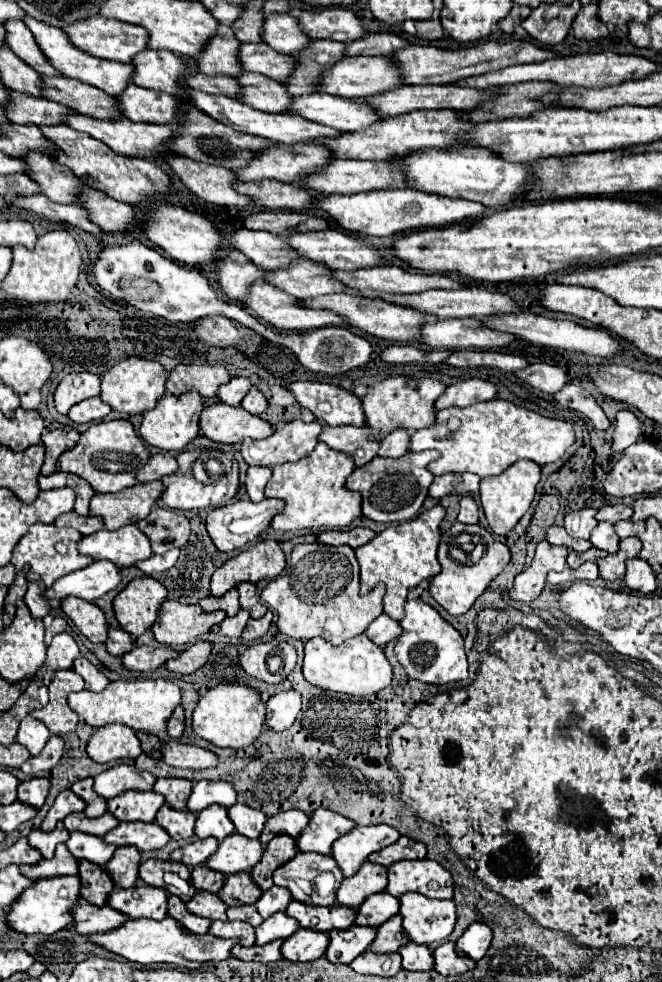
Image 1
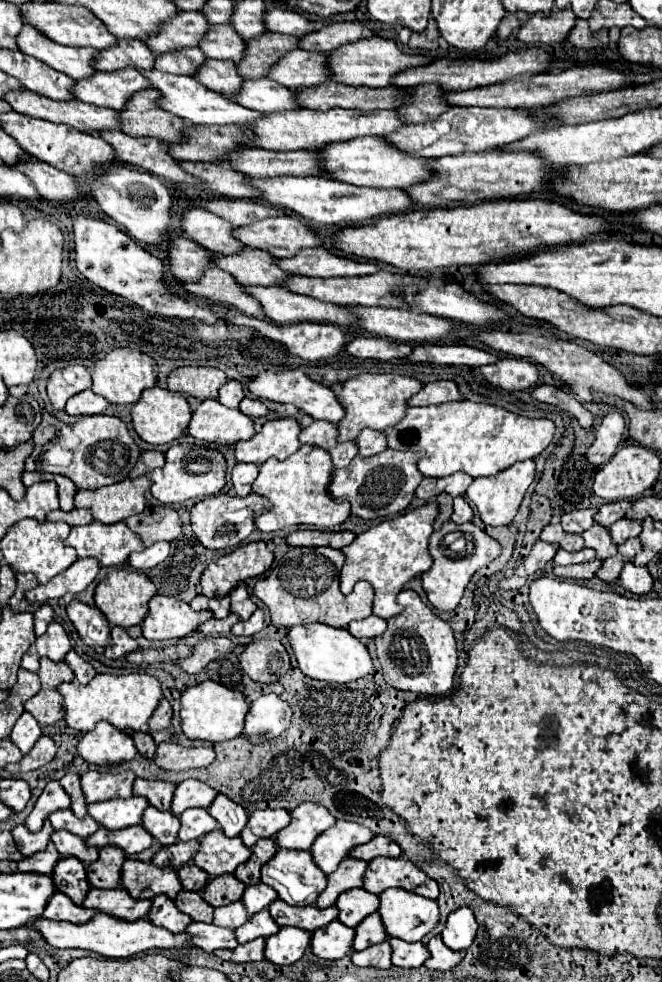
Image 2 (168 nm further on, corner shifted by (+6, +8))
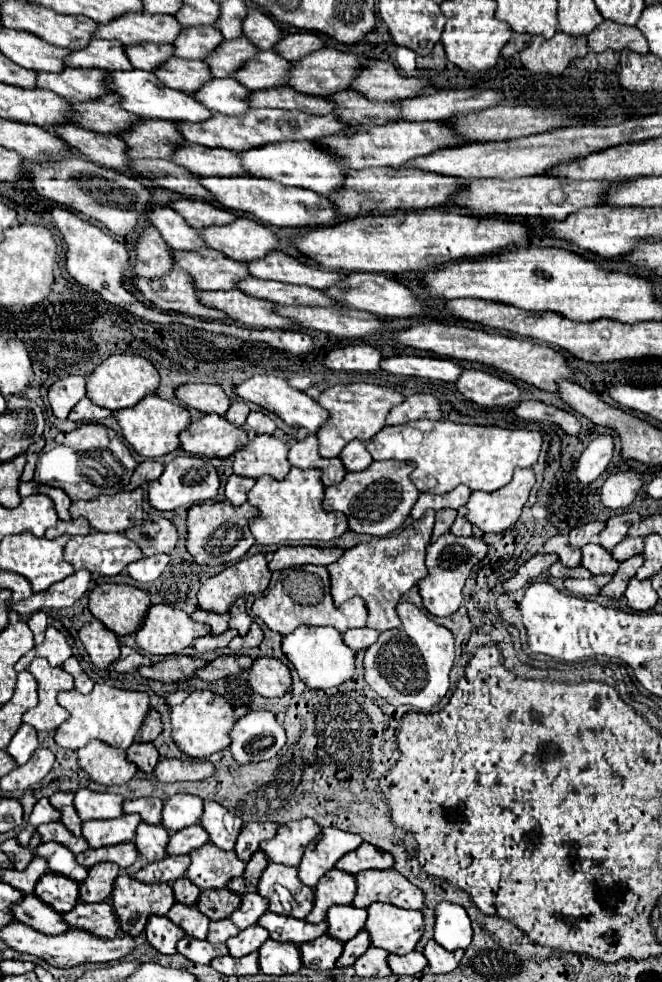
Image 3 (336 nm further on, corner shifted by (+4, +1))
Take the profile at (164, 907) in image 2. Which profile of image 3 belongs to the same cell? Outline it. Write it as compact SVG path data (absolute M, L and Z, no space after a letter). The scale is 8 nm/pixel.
M151 916L145 936L147 942L161 954L175 954L175 946L185 936L185 932L179 926L175 926L167 916Z

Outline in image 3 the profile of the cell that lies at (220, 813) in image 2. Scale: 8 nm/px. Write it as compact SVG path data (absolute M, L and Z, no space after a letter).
M205 802L205 810L199 818L199 824L207 830L211 844L223 850L233 850L243 820L217 802Z

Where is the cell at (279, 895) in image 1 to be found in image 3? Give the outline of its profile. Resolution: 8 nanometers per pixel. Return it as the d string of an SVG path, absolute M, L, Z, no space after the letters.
M255 892L255 894L243 894L239 908L229 918L239 930L245 930L253 926L265 912L267 912L267 900L263 900L263 896Z

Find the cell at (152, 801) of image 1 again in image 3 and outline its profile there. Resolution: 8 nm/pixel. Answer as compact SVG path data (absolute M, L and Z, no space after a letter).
M123 814L115 820L89 820L81 828L81 836L83 840L87 840L89 848L133 842L139 822L141 822L139 814Z

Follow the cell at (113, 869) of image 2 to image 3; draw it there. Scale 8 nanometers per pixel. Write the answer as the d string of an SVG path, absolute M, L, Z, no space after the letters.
M111 862L95 864L89 868L89 876L83 884L79 884L79 900L83 902L105 902L111 892L115 878L119 876L119 868Z

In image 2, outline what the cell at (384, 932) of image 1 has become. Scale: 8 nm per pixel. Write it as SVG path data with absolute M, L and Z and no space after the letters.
M373 913L369 917L365 917L361 921L361 925L355 929L355 941L353 941L353 949L361 951L365 947L371 947L375 943L381 941L389 941L389 935L385 933L385 927L381 925L381 915Z

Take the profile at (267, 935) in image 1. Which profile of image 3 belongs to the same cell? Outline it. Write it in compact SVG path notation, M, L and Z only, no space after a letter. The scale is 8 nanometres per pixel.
M255 924L255 926L251 926L251 928L241 930L235 938L227 940L227 948L229 948L229 954L231 954L233 958L239 958L239 956L257 952L259 946L261 946L267 938L269 938L267 930L261 928L259 924Z

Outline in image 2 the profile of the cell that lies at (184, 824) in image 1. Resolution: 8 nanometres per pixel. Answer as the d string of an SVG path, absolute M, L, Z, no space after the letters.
M149 805L143 813L143 827L163 845L171 845L177 841L179 819L171 811L159 811Z

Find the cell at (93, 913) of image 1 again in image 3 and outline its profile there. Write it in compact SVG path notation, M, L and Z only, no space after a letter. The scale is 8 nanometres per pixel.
M25 894L19 904L15 904L13 916L15 920L35 928L43 934L63 934L69 930L69 926L63 922L61 914L57 914L53 908L47 908L35 894Z

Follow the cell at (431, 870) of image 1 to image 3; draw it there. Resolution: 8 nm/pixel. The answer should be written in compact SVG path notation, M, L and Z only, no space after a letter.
M393 868L359 872L355 882L357 892L351 900L351 906L355 908L367 908L373 902L387 902L397 908L421 910L423 892Z

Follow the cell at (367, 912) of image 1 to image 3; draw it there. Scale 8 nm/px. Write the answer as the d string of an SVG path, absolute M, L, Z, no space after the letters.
M333 906L327 912L327 936L347 942L353 936L357 936L367 920L367 912L363 908L353 908L349 906Z

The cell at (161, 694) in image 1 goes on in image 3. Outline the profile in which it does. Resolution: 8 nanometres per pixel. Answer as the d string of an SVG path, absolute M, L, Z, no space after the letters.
M95 684L91 694L81 694L77 690L59 692L57 702L69 712L69 718L55 730L55 742L57 746L67 750L77 752L91 740L103 740L109 746L127 750L137 740L141 724L143 728L139 742L153 742L163 730L159 712L157 710L149 712L149 696L145 692L131 692L131 690L111 688L107 684Z

